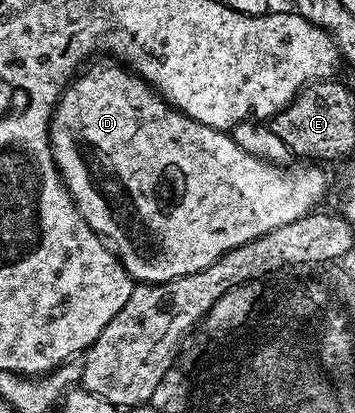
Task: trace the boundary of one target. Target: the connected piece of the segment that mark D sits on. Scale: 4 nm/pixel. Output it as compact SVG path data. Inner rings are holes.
M108 57L85 66L60 94L60 99L56 102L56 109L52 112L50 146L56 167L60 171L60 178L67 185L82 217L90 225L90 229L94 229L94 233L115 251L117 259L137 284L174 281L175 278L198 273L199 270L210 266L212 262L218 261L228 250L246 245L247 242L252 242L256 238L262 237L263 234L270 233L278 226L289 225L292 221L298 221L299 218L304 218L315 212L321 206L319 203L323 201L324 194L328 191L328 175L320 168L323 166L312 161L300 161L297 162L297 167L292 167L293 165L283 167L281 164L268 163L264 159L246 153L246 149L242 149L233 141L229 132L215 131L186 117L175 107L171 107L139 75L132 74L127 67Z

